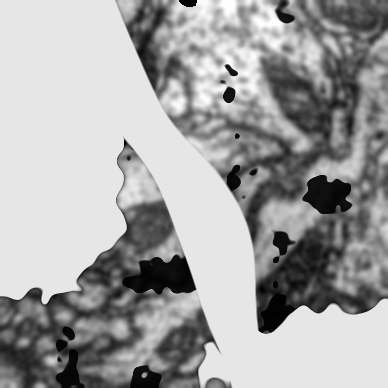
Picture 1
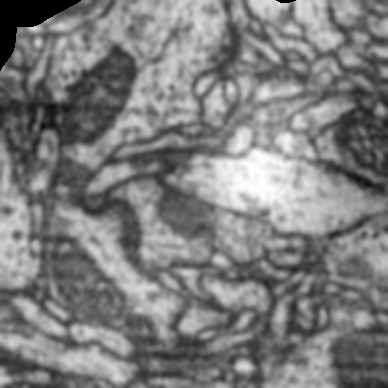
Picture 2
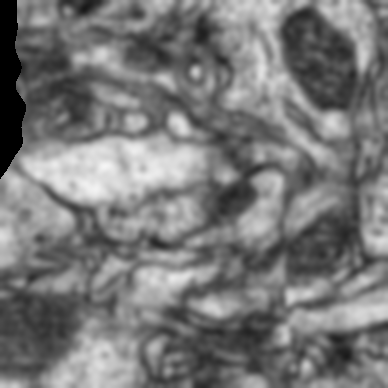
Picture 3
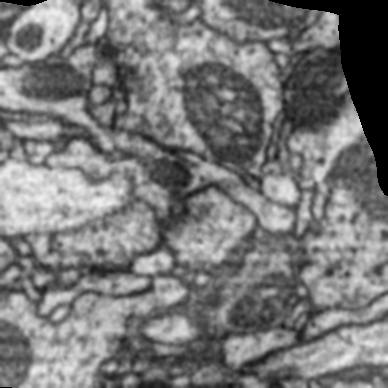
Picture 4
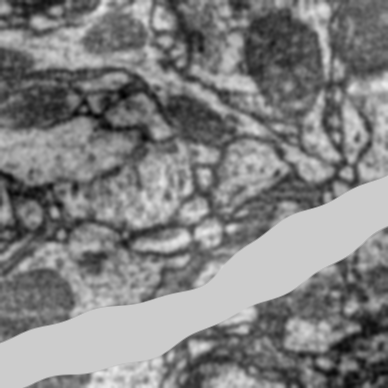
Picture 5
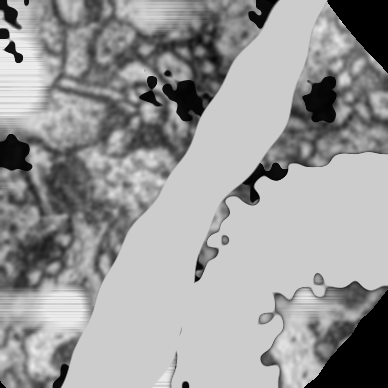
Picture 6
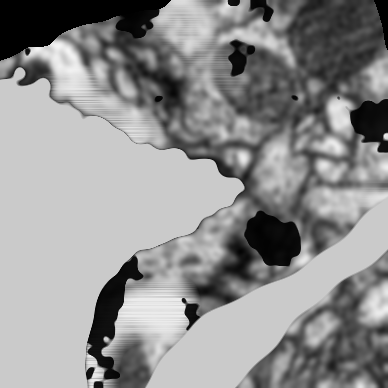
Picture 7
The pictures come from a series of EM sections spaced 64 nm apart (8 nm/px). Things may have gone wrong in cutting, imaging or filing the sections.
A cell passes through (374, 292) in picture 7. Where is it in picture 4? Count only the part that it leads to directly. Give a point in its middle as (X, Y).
(239, 350)

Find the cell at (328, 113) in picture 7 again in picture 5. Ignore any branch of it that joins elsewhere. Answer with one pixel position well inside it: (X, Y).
(356, 135)

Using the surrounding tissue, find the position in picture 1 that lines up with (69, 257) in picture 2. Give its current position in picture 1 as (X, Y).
(303, 257)

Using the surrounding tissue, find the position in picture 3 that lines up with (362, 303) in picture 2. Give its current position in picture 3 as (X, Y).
(42, 273)

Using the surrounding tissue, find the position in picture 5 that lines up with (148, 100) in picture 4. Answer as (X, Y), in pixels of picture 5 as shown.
(209, 58)

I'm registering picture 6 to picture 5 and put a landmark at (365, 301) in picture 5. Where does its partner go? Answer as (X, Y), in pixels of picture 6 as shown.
(96, 0)

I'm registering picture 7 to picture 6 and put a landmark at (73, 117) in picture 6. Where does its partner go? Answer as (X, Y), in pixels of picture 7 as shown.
(277, 197)

